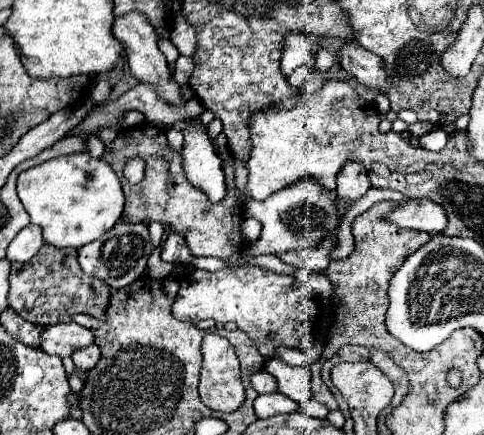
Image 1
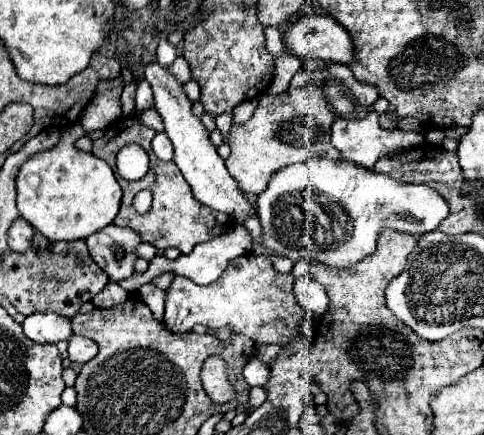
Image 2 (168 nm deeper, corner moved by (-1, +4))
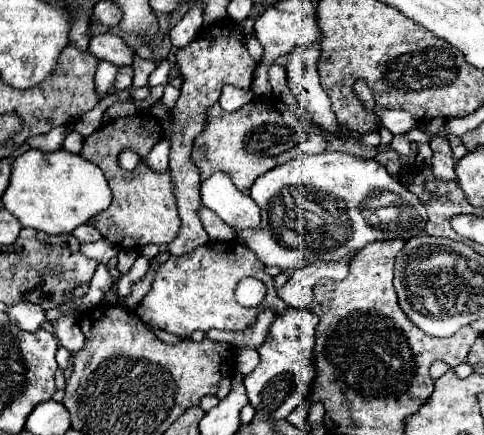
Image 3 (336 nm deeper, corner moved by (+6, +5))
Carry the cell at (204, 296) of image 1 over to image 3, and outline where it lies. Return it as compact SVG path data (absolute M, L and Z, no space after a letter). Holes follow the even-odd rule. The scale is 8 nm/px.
M207 242L195 248L189 256L171 256L155 274L151 290L141 300L143 310L139 312L151 326L177 336L189 336L195 330L245 330L257 320L257 314L265 308L275 310L277 316L287 312L287 304L277 298L273 278L265 274L265 266L257 254L245 248L241 242ZM241 278L257 278L267 286L267 296L261 306L245 308L235 300L235 288Z

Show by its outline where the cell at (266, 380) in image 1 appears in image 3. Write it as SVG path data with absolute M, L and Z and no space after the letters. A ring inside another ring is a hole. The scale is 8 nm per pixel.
M239 348L237 350L237 370L247 376L251 374L259 364L259 354L253 348Z

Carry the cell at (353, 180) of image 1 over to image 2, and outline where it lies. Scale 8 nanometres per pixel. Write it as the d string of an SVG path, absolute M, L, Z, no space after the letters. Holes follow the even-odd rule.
M372 111L362 119L336 119L332 127L332 145L342 153L342 159L372 169L380 157L388 153L400 153L414 147L424 145L424 137L412 131L398 131L398 129L384 129L378 123L378 113Z

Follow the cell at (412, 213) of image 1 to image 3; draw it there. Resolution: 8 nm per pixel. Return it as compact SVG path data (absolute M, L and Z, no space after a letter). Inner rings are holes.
M323 152L317 156L297 156L285 166L265 172L251 186L251 198L261 208L261 226L239 232L239 240L251 248L265 266L277 266L293 274L305 264L341 262L353 252L363 250L377 240L409 240L425 232L427 210L395 176L385 172L377 160L355 158L347 152Z

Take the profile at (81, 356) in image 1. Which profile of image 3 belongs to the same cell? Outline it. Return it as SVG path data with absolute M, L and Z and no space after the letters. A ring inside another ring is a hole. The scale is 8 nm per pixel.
M65 316L53 322L55 336L59 338L59 344L65 346L71 354L77 354L85 346L85 336L81 328L77 328L77 316Z

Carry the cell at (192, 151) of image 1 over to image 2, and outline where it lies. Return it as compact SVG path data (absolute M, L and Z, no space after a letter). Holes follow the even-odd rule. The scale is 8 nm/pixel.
M156 61L150 63L146 67L146 81L152 85L154 91L154 101L156 101L156 111L162 115L164 119L164 127L166 127L166 135L170 137L172 145L174 145L174 163L178 165L178 169L182 171L184 179L190 183L194 197L202 203L212 207L214 211L222 211L230 217L234 217L238 223L250 219L256 215L256 205L250 203L242 189L238 187L236 179L228 173L224 159L218 155L216 147L212 145L206 127L202 125L200 117L192 115L192 103L186 99L182 85Z

